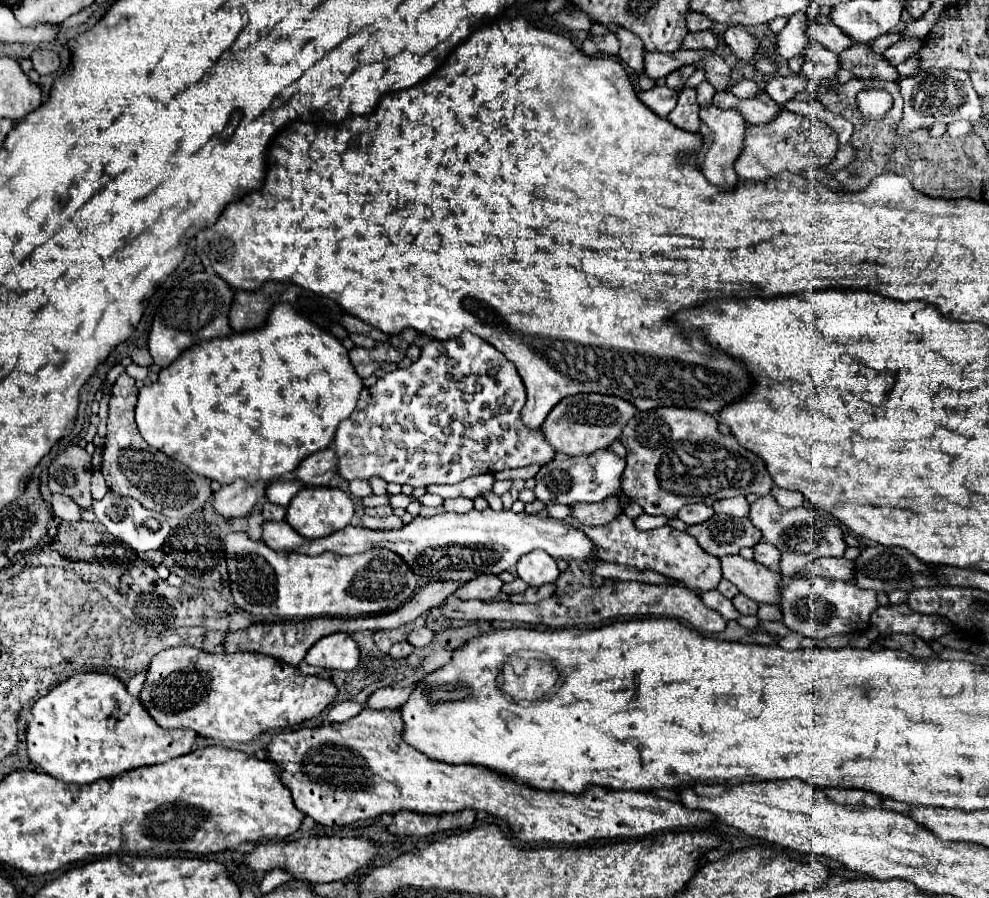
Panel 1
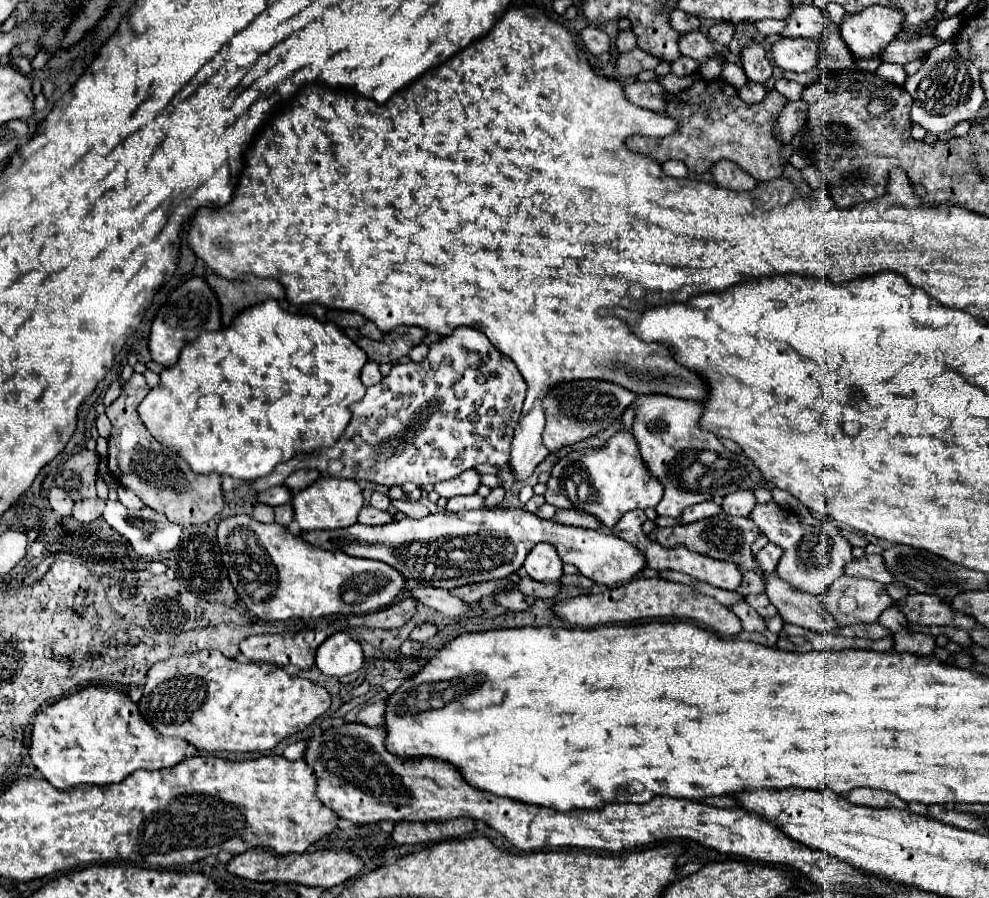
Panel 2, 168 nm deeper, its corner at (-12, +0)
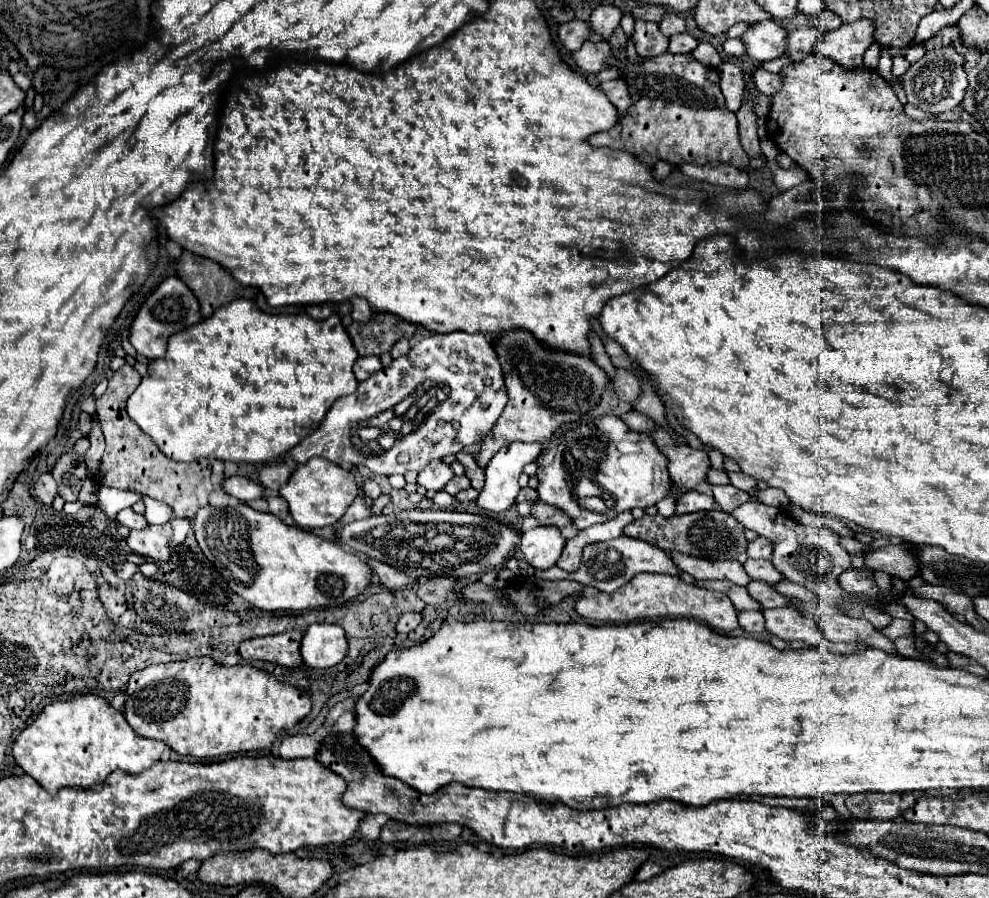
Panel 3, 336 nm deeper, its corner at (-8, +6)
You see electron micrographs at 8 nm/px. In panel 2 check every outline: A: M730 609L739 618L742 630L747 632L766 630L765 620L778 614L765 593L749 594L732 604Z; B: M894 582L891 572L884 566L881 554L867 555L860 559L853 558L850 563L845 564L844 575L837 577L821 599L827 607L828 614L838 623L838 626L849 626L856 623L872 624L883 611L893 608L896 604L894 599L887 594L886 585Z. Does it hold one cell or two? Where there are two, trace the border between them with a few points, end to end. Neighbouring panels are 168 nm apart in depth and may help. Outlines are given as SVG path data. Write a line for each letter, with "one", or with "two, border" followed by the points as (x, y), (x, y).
A: two, border (743, 600), (754, 610), (764, 620)
B: two, border (844, 575), (870, 578), (885, 585)

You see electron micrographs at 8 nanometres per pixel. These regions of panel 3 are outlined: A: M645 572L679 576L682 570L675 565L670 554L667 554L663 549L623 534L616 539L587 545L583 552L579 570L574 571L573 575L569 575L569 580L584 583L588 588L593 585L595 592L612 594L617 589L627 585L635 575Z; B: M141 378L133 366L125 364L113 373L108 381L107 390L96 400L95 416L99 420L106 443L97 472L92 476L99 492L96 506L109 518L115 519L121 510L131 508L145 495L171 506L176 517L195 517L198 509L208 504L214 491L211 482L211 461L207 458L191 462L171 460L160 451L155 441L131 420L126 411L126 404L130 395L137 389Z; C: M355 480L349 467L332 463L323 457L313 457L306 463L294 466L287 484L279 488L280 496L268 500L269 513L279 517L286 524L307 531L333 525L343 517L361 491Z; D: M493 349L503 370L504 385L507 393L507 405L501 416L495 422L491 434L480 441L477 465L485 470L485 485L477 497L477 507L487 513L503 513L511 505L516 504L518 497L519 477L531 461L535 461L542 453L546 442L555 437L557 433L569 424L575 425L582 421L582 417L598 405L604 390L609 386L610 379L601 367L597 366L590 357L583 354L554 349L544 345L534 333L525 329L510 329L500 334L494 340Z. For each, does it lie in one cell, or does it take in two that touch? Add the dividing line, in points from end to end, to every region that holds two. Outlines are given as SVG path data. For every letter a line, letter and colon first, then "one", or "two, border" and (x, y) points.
A: one
B: two, border (98, 488), (104, 485), (112, 486), (122, 490), (135, 491), (140, 496)
C: two, border (280, 496), (288, 504), (289, 515), (293, 524)
D: two, border (544, 445), (539, 441), (513, 441), (508, 443), (488, 461), (484, 467), (485, 469)

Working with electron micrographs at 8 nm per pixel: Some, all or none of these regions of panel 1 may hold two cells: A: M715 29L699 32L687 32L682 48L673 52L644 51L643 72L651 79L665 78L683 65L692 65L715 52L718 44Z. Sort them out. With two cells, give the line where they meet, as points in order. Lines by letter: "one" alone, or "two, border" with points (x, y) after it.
A: two, border (682, 48), (697, 49), (712, 51)

